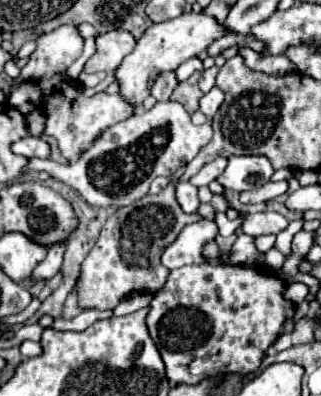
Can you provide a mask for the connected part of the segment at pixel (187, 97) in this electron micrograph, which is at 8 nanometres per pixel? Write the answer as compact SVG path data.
M196 71L190 79L186 79L186 81L182 81L178 87L176 87L176 91L172 93L172 101L178 101L178 103L182 103L184 107L186 107L186 111L190 111L190 113L194 113L196 109L198 109L198 101L200 101L200 97L202 97L202 91L198 89L198 79L200 79L200 71Z

